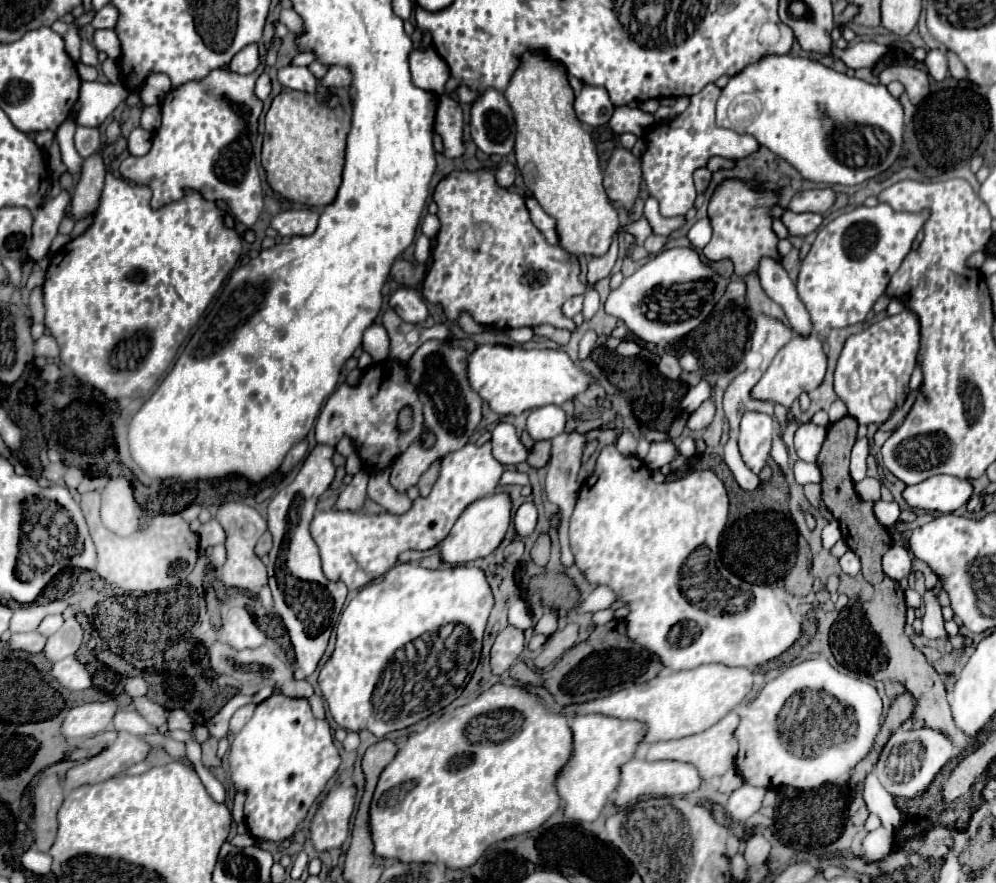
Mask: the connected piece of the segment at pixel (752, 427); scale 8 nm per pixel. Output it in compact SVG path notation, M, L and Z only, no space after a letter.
M747 411L741 419L741 435L739 435L739 451L745 465L759 473L771 451L773 437L773 417L757 411Z

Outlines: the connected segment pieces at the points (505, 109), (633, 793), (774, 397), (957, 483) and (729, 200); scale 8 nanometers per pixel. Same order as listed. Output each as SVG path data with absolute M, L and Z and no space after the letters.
M489 89L471 107L471 137L487 155L509 155L515 147L515 119L501 91Z
M633 759L633 761L629 761L621 767L621 783L617 787L615 803L619 807L625 807L625 805L637 801L643 795L645 797L685 795L685 793L697 791L701 785L703 785L703 779L701 779L699 771L689 763L681 763L681 761L655 761L655 763L649 763L645 759Z
M817 333L809 335L795 335L773 359L769 365L767 373L761 377L761 381L753 387L753 397L763 399L763 401L773 401L781 403L785 407L791 407L791 403L803 393L803 391L813 391L821 385L823 377L827 371L827 353L823 347L823 341Z
M937 475L913 487L907 487L903 491L903 497L913 509L953 513L969 501L971 493L973 485L969 479L959 479L953 475Z
M725 181L713 195L709 203L709 219L713 225L713 237L709 245L703 249L709 261L731 259L735 265L735 273L739 277L747 275L749 271L757 269L757 257L761 253L769 253L769 257L777 257L777 235L771 229L771 217L767 215L769 209L775 205L777 195L773 191L755 191L753 181Z

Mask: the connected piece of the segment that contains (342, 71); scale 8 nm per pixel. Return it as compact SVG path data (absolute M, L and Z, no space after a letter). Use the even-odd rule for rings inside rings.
M333 65L333 67L329 67L327 75L321 79L321 85L327 87L327 89L341 89L341 87L347 87L349 81L351 81L349 69Z

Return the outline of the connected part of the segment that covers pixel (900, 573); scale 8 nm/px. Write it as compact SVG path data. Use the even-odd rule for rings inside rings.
M893 545L893 547L883 555L883 571L885 571L891 579L895 579L895 581L903 579L903 577L909 573L909 569L911 569L911 557L909 557L907 549L903 549L903 547L899 547L899 545Z

